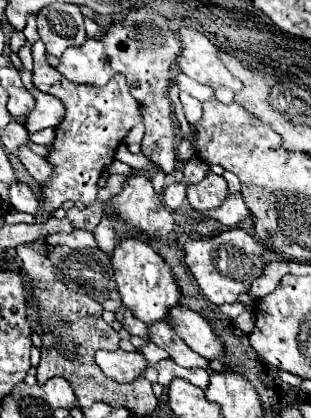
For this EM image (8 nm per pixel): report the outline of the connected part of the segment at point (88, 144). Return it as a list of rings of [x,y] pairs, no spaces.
[[[42,52],[42,58],[34,58],[32,84],[38,90],[56,96],[66,108],[64,120],[54,128],[56,136],[52,140],[52,152],[46,158],[52,164],[54,172],[52,172],[52,178],[46,184],[40,186],[42,188],[42,210],[44,210],[44,216],[50,218],[62,206],[62,202],[66,202],[66,200],[72,200],[72,202],[80,200],[86,206],[94,204],[96,194],[98,194],[98,178],[100,178],[100,174],[112,164],[114,150],[124,140],[124,136],[130,132],[130,128],[134,128],[140,122],[140,104],[136,104],[136,100],[130,96],[128,86],[126,86],[126,78],[122,74],[116,74],[106,86],[100,86],[100,88],[98,86],[86,86],[86,84],[68,84],[68,80],[64,80],[60,76],[60,72],[56,72],[56,68],[48,66],[44,54],[46,52]]]

